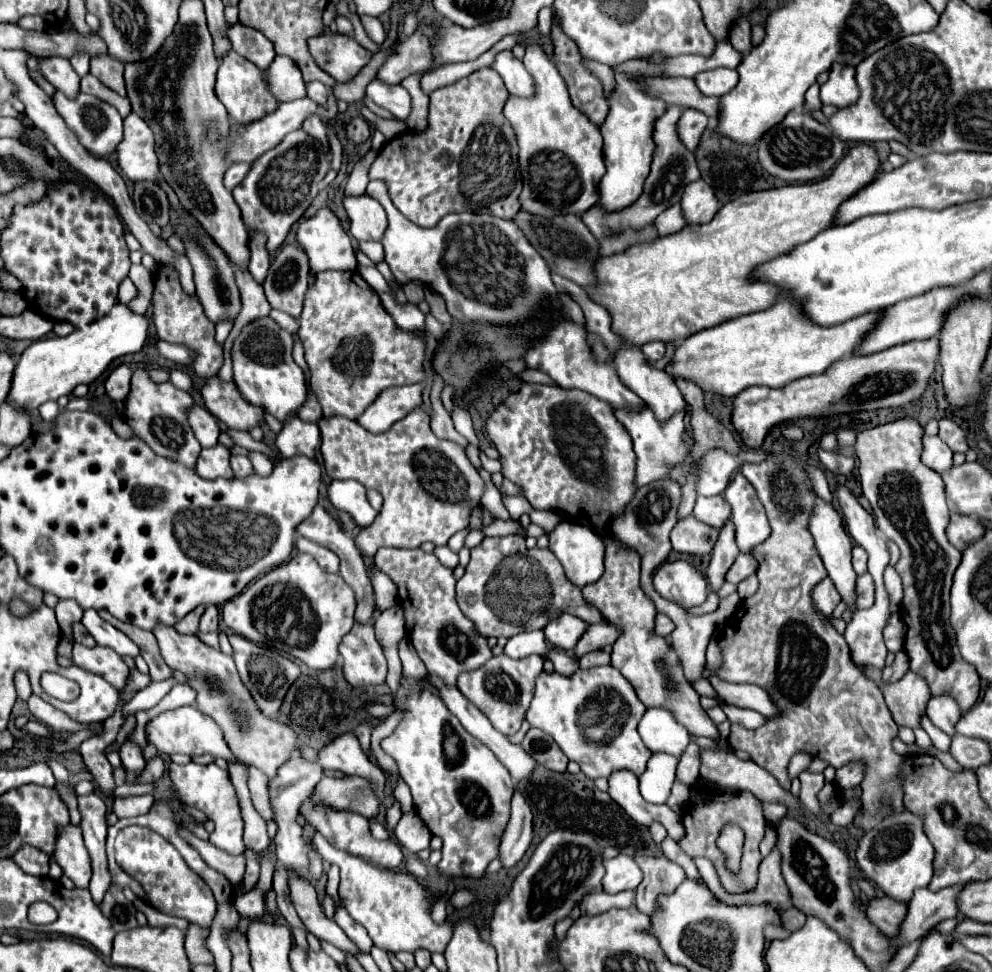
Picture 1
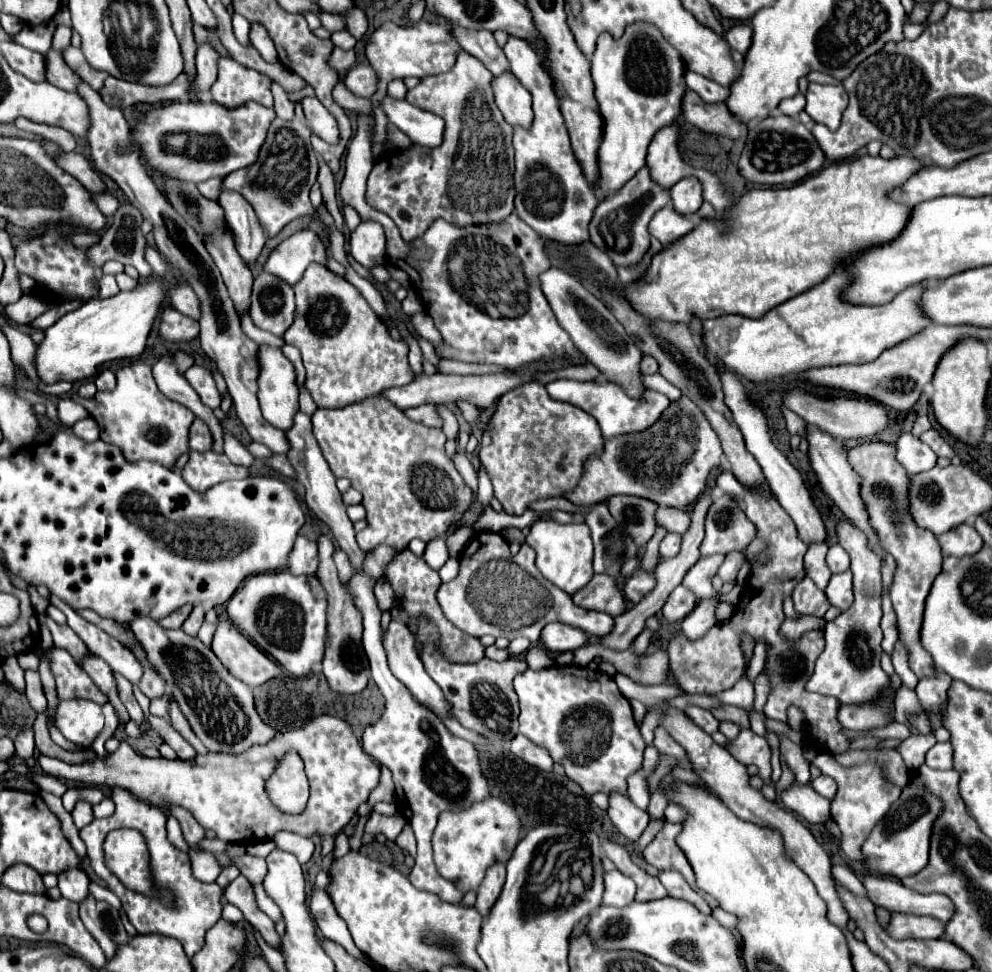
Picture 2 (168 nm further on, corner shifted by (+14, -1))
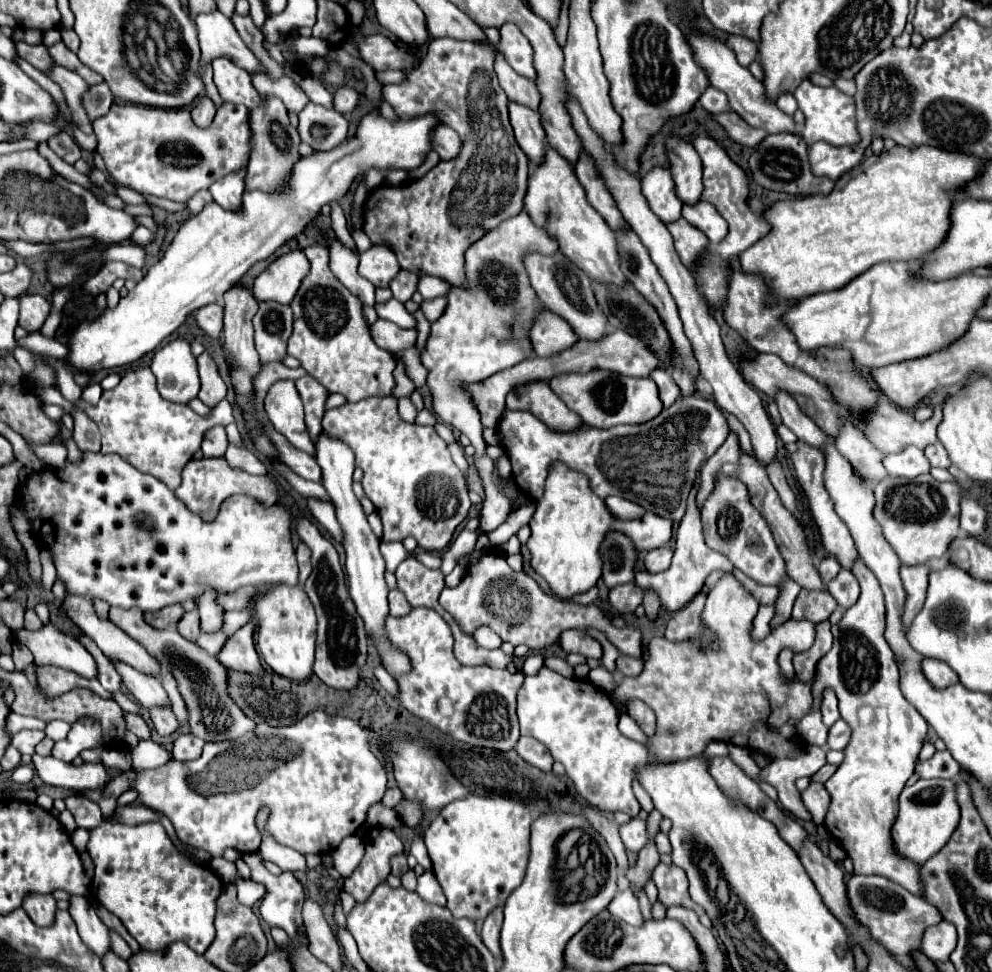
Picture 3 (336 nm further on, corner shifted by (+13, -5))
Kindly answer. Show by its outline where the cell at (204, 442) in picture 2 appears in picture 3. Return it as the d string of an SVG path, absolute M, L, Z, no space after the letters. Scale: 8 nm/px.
M212 427L202 441L202 453L204 457L224 457L228 447L228 437L224 427Z

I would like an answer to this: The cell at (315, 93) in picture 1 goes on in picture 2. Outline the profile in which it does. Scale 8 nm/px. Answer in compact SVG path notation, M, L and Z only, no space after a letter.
M303 97L301 101L305 117L311 123L311 131L317 133L321 139L325 139L327 143L337 143L339 137L339 129L337 129L337 121L335 117L323 107L323 103L317 97Z

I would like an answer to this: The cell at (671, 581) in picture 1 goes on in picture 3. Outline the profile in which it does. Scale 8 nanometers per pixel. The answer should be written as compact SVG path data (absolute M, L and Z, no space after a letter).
M630 581L630 583L624 583L624 585L610 589L608 603L620 615L630 615L642 603L642 597L644 597L642 589L634 581Z

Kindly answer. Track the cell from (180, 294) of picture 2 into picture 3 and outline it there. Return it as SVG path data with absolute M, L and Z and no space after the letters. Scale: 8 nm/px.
M218 303L206 305L206 307L196 311L196 321L198 321L200 329L204 329L204 333L212 339L220 339L222 317L224 317L224 307Z

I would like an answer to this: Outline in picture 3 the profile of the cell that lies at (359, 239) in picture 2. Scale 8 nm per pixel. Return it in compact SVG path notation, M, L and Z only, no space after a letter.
M376 245L370 247L366 253L360 253L358 273L376 287L388 287L390 281L398 275L398 271L400 265L396 255L384 245Z

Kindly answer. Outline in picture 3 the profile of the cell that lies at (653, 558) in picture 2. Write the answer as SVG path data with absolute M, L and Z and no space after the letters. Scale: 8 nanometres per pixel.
M648 591L648 593L644 593L644 609L646 609L646 617L650 619L650 621L656 621L658 619L658 611L660 611L660 607L658 607L658 597L652 593L652 591Z

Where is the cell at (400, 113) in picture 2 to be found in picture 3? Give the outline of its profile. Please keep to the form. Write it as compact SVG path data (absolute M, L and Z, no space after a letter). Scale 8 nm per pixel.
M438 125L432 133L432 149L444 159L450 161L454 157L460 155L462 149L462 139L458 137L458 133L454 129L450 129L448 125Z

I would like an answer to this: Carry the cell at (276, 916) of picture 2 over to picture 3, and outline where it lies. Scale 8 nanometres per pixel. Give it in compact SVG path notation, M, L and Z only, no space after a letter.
M214 859L212 863L210 863L210 867L222 877L222 881L232 881L232 879L236 879L236 875L238 875L238 871L236 871L236 867L234 867L234 863L230 863L230 861L226 861L226 859Z

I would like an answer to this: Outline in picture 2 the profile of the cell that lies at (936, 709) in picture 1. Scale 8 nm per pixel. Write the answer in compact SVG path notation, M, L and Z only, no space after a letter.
M937 673L937 677L931 679L921 679L919 685L915 687L915 693L923 711L937 713L947 699L949 687L951 687L951 677L945 673Z

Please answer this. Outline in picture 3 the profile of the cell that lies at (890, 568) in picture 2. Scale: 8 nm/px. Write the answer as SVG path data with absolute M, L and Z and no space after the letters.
M914 565L914 567L900 567L900 575L904 581L904 589L908 593L906 599L906 609L904 609L904 625L910 627L912 619L916 617L916 613L922 609L924 599L926 599L926 587L928 587L928 573L930 567L928 565Z

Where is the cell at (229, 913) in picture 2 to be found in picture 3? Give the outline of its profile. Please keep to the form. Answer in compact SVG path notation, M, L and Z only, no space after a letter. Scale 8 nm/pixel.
M239 877L235 881L237 888L237 899L242 905L252 907L259 899L262 899L266 889L262 884L254 884L257 882L251 879L243 879Z

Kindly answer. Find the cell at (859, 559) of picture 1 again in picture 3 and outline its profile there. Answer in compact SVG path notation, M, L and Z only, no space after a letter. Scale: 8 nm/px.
M824 557L822 559L822 563L820 563L820 567L818 567L818 571L820 571L820 577L822 577L822 581L824 583L828 583L830 579L834 579L836 575L838 575L838 571L840 571L840 563L834 559L834 557Z

